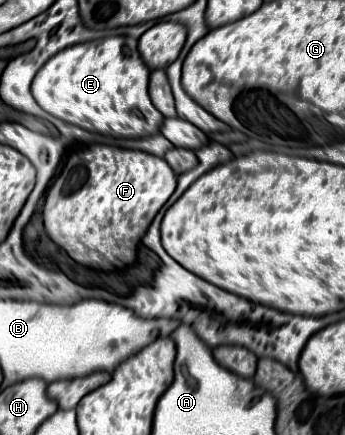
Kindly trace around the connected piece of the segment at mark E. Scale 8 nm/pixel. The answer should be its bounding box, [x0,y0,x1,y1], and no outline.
[31,35,163,139]

